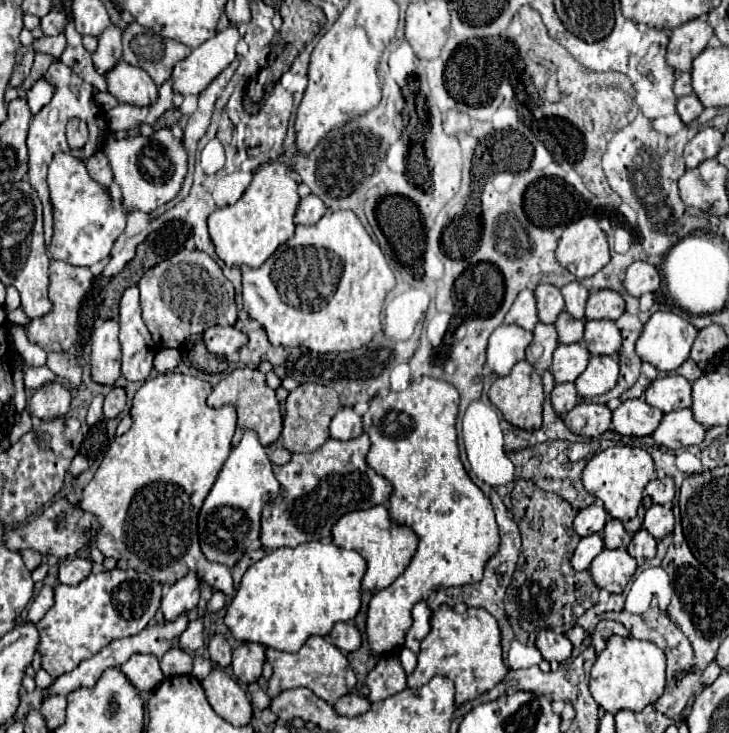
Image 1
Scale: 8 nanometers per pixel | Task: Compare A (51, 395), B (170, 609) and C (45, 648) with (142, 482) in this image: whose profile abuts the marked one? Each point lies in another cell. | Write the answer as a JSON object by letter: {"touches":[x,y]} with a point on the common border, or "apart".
{"A":"apart","B":{"touches":[185,575]},"C":{"touches":[148,575]}}

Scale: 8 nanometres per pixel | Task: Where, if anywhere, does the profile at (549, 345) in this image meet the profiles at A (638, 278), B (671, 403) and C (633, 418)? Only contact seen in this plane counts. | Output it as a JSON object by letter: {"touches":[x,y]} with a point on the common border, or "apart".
{"A":"apart","B":"apart","C":"apart"}

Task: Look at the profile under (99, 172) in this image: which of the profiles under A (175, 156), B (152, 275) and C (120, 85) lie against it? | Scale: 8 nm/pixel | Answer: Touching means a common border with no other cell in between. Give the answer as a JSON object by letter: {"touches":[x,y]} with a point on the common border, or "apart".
{"A":{"touches":[109,164]},"B":"apart","C":"apart"}

